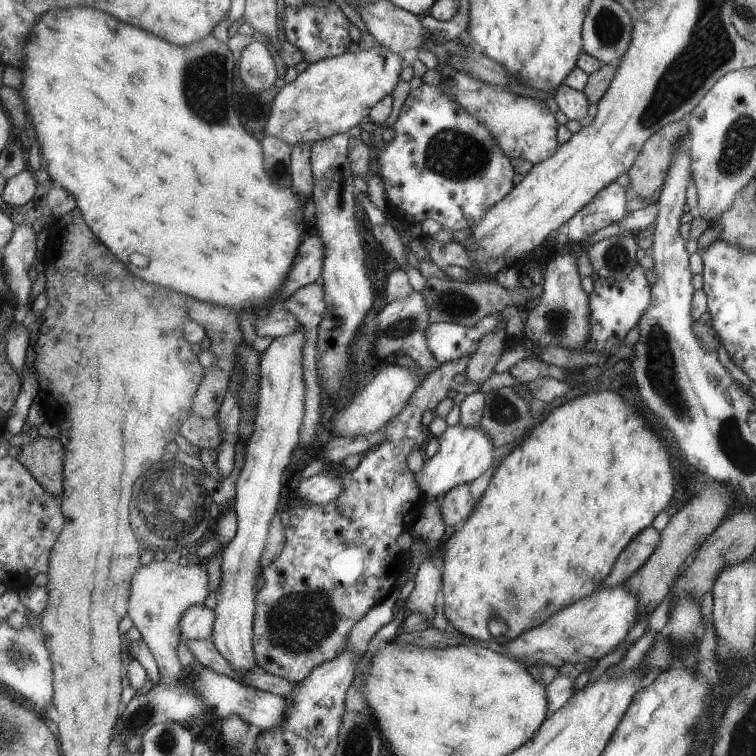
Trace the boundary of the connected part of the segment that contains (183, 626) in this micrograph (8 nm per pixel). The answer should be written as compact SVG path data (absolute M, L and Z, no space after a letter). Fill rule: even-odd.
M194 604L180 618L180 634L190 640L212 639L214 624L214 609L204 604Z

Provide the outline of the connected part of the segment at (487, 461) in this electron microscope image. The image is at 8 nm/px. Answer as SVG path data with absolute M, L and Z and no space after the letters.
M457 423L447 428L437 439L440 442L438 452L432 458L426 458L422 469L416 473L416 482L422 488L422 492L428 496L428 502L434 500L436 496L445 495L461 484L470 485L492 466L494 460L492 454L495 448L492 437L479 426L468 428Z

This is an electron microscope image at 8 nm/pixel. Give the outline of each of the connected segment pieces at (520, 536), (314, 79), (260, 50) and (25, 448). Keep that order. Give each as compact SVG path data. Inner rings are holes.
M612 390L592 392L568 400L553 408L548 416L533 428L534 432L510 454L508 454L492 476L484 494L478 500L471 515L459 531L455 531L445 545L442 560L442 590L444 592L444 612L449 627L464 634L471 642L496 642L504 646L528 630L547 622L555 612L562 610L583 599L603 584L611 574L620 552L628 547L638 532L652 524L652 520L670 504L674 496L674 474L670 468L668 454L662 442L656 438L652 430L642 428L642 420L628 408L628 404L614 394Z
M382 45L374 46L370 50L344 52L342 56L309 63L308 67L299 72L293 82L286 83L274 98L271 114L264 128L264 137L280 138L282 142L293 147L296 144L314 144L331 136L347 134L350 128L368 119L372 106L378 100L382 100L386 94L392 94L394 86L400 80L400 72L402 72L402 56Z
M252 41L242 50L239 71L243 83L255 91L270 88L278 78L274 58L260 41Z
M43 437L20 447L19 459L52 494L64 492L64 458L67 454L59 437Z

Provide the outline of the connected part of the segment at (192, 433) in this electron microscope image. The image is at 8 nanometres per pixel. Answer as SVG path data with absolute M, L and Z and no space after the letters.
M218 413L214 418L189 416L180 434L193 446L217 452L222 444L222 428L218 424Z

